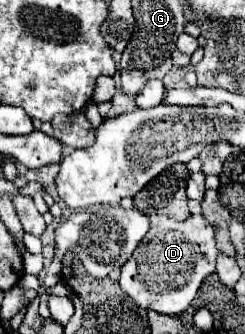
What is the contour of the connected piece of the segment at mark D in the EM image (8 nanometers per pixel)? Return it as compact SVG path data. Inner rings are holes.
M151 215L149 221L149 233L121 267L119 285L141 309L175 317L193 303L203 279L215 271L215 231L201 215L191 215L185 221L175 221L167 215Z

